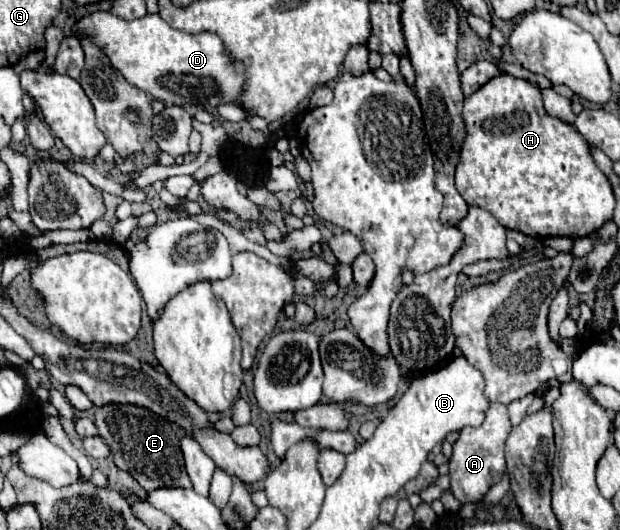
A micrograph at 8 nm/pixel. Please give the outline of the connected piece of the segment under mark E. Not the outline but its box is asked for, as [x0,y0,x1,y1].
[94,404,190,490]

